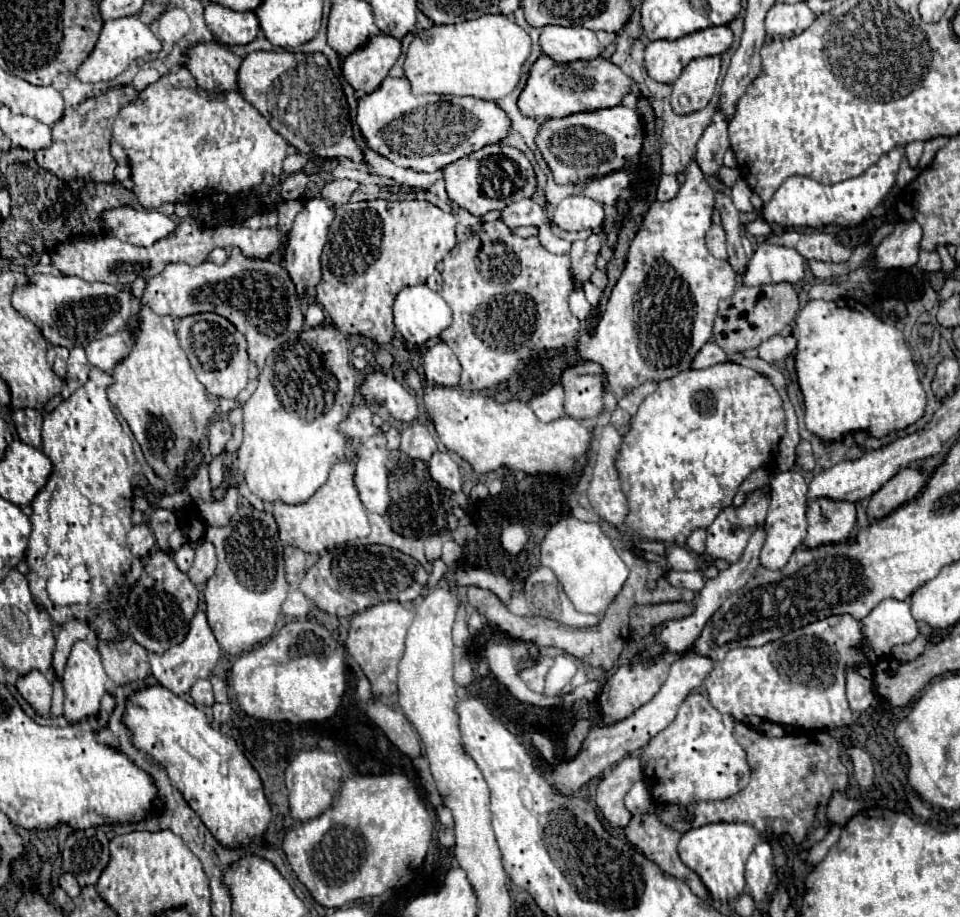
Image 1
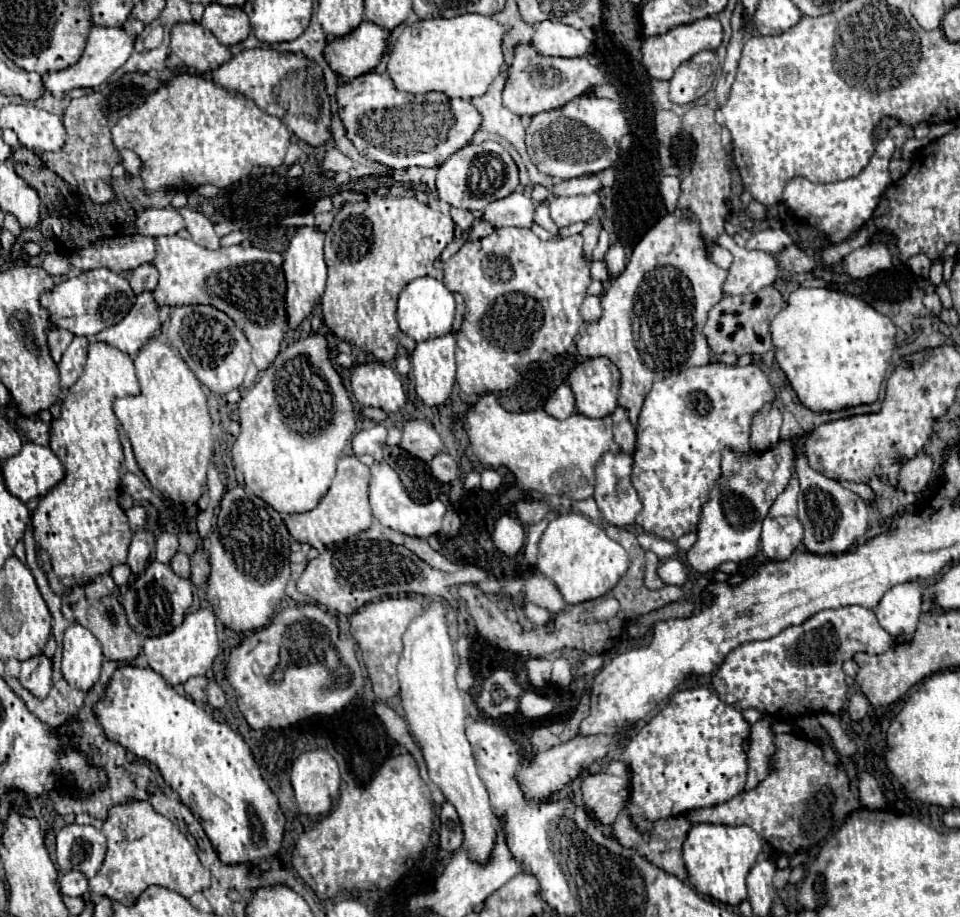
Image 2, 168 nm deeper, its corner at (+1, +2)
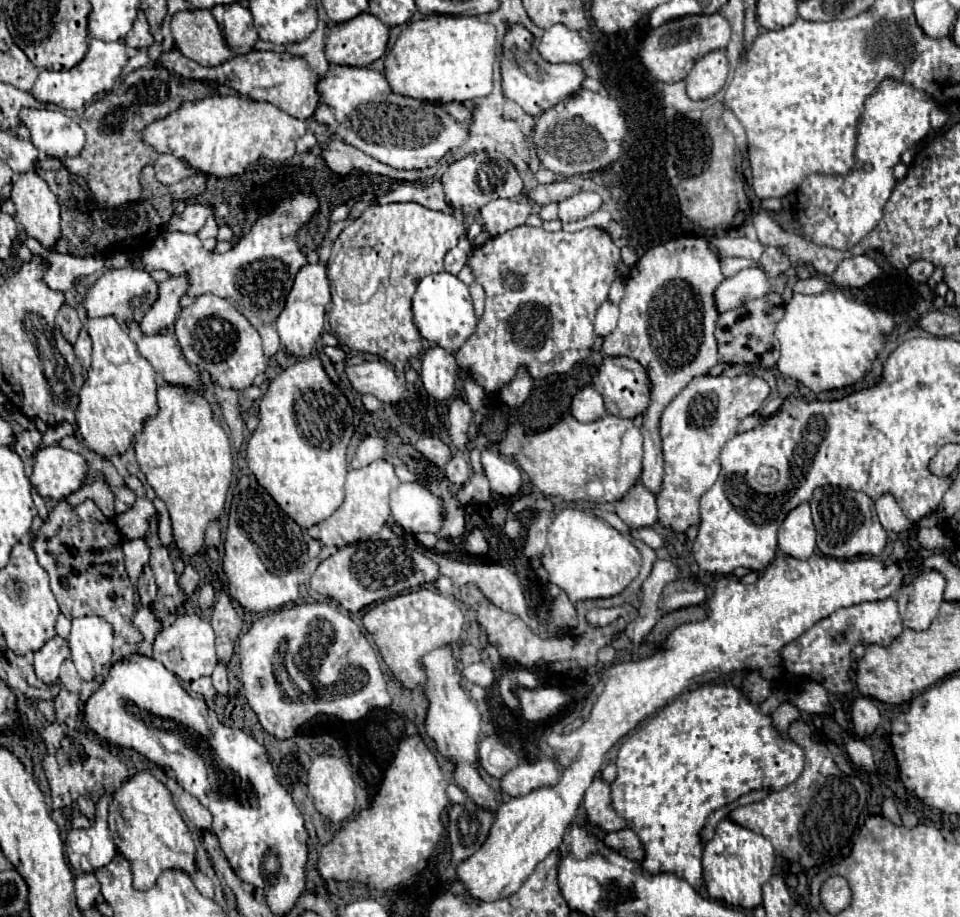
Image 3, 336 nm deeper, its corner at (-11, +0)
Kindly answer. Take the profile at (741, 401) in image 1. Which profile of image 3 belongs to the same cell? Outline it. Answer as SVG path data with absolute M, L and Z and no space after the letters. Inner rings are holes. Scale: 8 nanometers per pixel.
M754 375L738 377L696 377L666 407L660 419L662 453L664 453L664 487L658 495L658 521L676 533L686 533L692 523L700 521L698 501L714 485L720 473L720 449L738 433L740 419L754 415L768 399L770 387Z

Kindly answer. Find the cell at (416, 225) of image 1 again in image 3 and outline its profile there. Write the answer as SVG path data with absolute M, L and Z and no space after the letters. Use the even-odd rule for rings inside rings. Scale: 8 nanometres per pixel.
M415 202L404 203L386 203L384 205L370 205L358 219L354 219L348 227L344 227L344 231L338 235L338 239L334 241L332 245L332 253L330 253L330 259L328 259L328 281L330 281L330 293L332 293L332 309L328 313L328 321L330 321L330 327L334 331L334 335L340 339L342 345L354 349L354 351L364 351L364 353L372 353L372 355L378 355L382 359L386 359L388 363L392 363L398 371L406 371L408 367L408 361L412 357L416 357L420 351L422 351L422 337L420 337L420 331L416 329L414 321L412 321L412 295L416 291L416 285L422 277L430 275L430 273L440 273L444 271L444 255L456 247L458 239L466 235L466 229L464 225L454 217L452 213L446 213L442 211L435 211L432 209L426 209L422 205Z

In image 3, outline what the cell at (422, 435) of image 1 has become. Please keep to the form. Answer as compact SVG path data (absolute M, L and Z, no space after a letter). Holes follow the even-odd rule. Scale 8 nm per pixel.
M422 437L422 439L416 443L416 449L418 449L426 459L430 459L436 467L444 467L444 465L450 461L450 447L448 447L446 443L442 443L440 439Z

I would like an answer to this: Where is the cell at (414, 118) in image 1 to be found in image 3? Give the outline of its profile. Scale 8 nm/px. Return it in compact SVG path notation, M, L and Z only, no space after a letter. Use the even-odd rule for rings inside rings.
M330 65L318 81L320 105L312 119L334 131L344 143L364 151L366 155L394 169L432 167L452 147L460 147L468 139L470 113L462 103L428 103L396 97L384 75L366 67ZM366 105L378 105L378 111L366 111Z

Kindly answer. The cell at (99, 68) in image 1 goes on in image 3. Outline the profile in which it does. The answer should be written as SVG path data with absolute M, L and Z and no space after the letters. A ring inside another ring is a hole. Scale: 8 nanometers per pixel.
M90 39L88 53L76 67L72 67L68 71L46 71L46 69L40 71L40 75L34 83L34 97L40 103L52 103L60 109L80 109L80 107L84 107L84 103L94 101L94 97L104 95L114 87L126 61L128 61L128 55L126 55L124 41L106 43L106 41Z

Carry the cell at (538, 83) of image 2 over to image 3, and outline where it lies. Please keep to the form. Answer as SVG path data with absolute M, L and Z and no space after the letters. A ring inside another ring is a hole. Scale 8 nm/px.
M512 25L502 41L502 91L506 99L516 101L528 115L538 117L542 111L554 107L562 99L580 91L580 83L584 81L584 71L578 63L562 63L552 65L544 61L534 45L534 35L524 25Z

